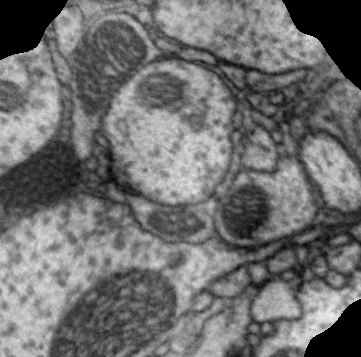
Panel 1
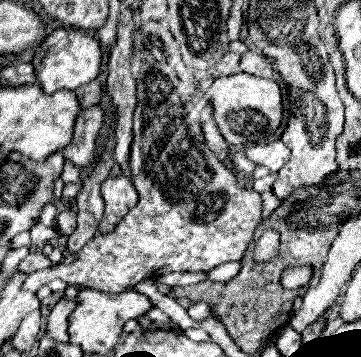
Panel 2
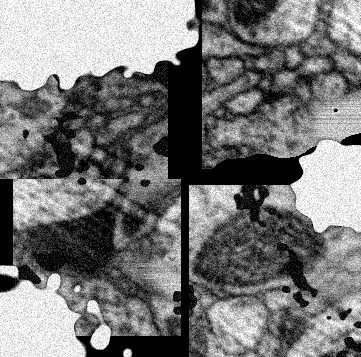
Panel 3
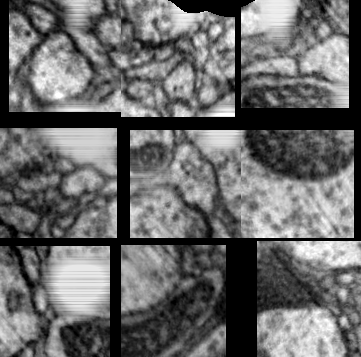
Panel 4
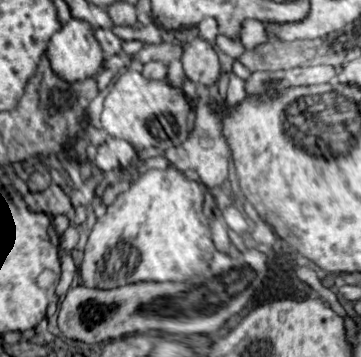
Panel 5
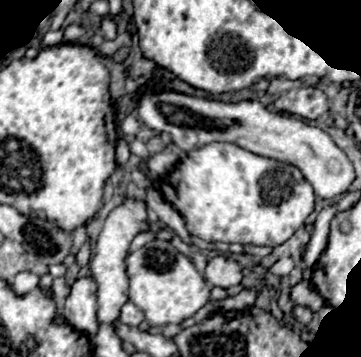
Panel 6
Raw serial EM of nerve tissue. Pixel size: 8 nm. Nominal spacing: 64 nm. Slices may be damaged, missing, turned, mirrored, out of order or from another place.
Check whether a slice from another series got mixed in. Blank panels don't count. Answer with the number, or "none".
2

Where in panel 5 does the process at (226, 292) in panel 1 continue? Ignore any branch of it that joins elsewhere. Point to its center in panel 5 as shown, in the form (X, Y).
(200, 60)

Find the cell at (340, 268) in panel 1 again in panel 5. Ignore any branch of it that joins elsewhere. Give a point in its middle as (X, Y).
(122, 14)

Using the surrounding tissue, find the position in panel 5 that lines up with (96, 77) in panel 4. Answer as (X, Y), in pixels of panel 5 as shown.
(104, 61)

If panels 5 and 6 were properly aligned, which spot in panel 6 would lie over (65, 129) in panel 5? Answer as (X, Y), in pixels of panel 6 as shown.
(238, 327)

